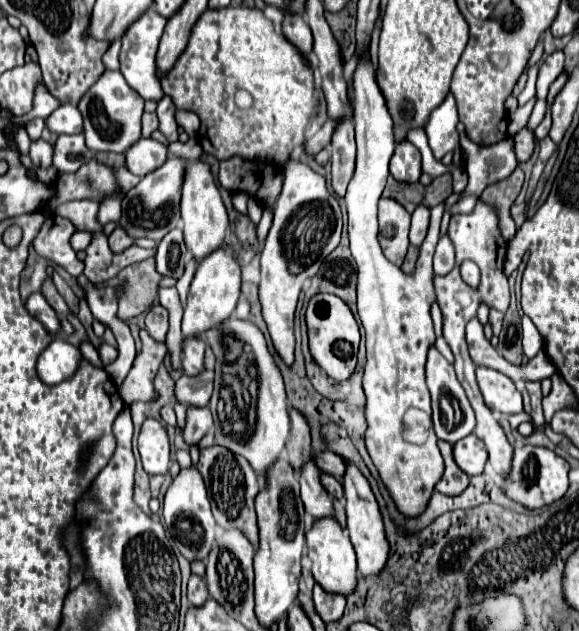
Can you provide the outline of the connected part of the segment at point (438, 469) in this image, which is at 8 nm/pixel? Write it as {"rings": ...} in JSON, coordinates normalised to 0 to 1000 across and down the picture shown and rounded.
{"rings":[[[637,79],[627,86],[613,82],[613,114],[610,114],[610,193],[613,193],[613,219],[617,219],[617,269],[613,279],[599,298],[596,323],[603,339],[603,387],[606,387],[606,406],[617,418],[617,498],[623,504],[623,517],[630,523],[630,552],[634,552],[634,574],[627,590],[627,618],[630,618],[630,707],[634,716],[655,745],[655,754],[672,777],[686,808],[703,821],[720,821],[731,815],[731,805],[737,805],[737,792],[744,789],[755,764],[765,754],[769,735],[765,723],[755,707],[755,691],[741,691],[741,697],[731,707],[717,707],[696,697],[696,656],[703,647],[717,643],[734,653],[744,653],[744,634],[741,618],[734,609],[734,571],[737,558],[751,542],[748,526],[748,507],[744,507],[744,482],[755,475],[751,456],[748,456],[748,399],[758,380],[758,355],[762,342],[769,336],[769,322],[762,320],[744,333],[744,355],[741,368],[724,393],[724,409],[717,418],[713,434],[699,434],[689,422],[675,418],[651,384],[651,320],[658,314],[658,304],[665,298],[668,279],[672,279],[672,254],[679,247],[679,197],[675,184],[665,168],[665,155],[648,130],[648,108],[641,98]]]}

